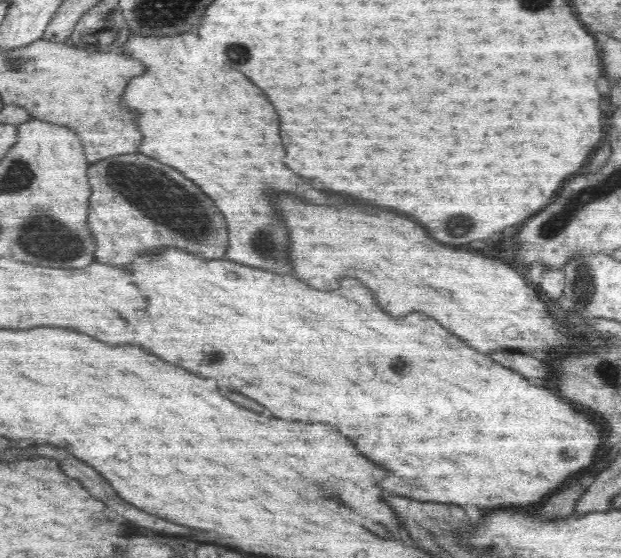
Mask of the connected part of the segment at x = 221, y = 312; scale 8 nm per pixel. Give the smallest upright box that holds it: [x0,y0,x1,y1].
[132,249,603,509]

